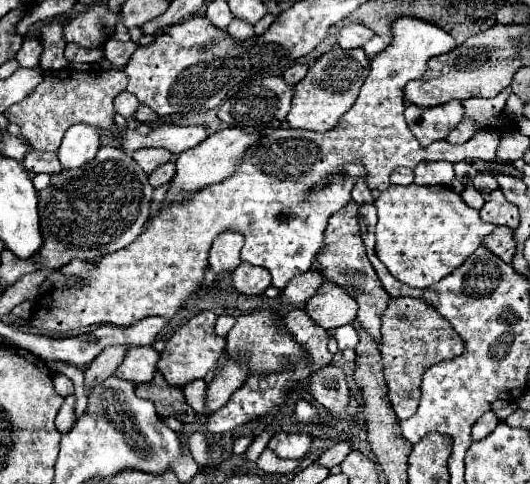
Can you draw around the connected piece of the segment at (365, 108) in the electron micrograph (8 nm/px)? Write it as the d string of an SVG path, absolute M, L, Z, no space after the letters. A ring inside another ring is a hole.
M411 16L397 18L393 22L391 46L371 60L371 74L361 86L357 102L333 130L323 134L293 128L269 130L249 148L241 162L241 170L225 182L193 194L185 206L173 204L159 212L145 232L129 246L99 260L71 260L69 264L75 264L75 274L83 276L87 284L79 290L57 290L43 296L39 304L35 302L31 324L37 332L65 334L91 324L129 326L147 316L163 316L171 320L189 296L201 288L211 244L223 232L243 234L245 244L241 248L241 260L267 268L273 286L283 290L291 278L313 266L317 254L325 246L323 232L329 216L339 212L351 200L353 178L341 174L349 162L361 162L361 166L365 166L365 182L371 190L387 190L391 184L389 174L397 166L415 168L421 162L435 160L447 160L453 164L495 160L499 134L493 130L481 130L465 144L437 140L425 148L419 146L403 120L403 86L409 80L421 78L433 56L445 54L453 48L455 40L435 24ZM327 176L329 184L305 198L305 190L317 186L317 182ZM285 210L289 210L289 218L277 222L277 214L285 214Z

